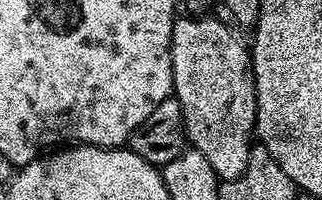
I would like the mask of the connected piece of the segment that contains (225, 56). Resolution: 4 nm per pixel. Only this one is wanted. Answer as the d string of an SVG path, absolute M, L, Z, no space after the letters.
M178 17L172 29L170 52L174 78L172 95L180 101L189 146L204 153L219 180L240 177L244 169L248 169L258 118L254 65L247 44L245 47L218 19Z

